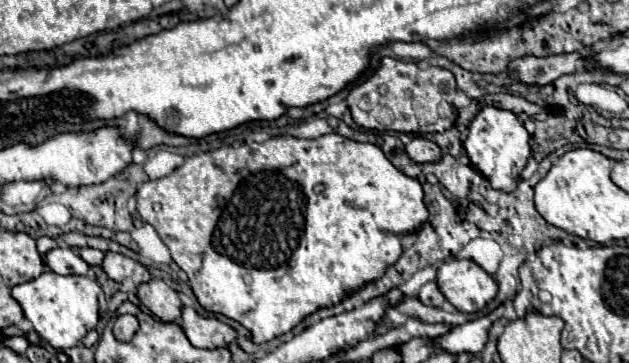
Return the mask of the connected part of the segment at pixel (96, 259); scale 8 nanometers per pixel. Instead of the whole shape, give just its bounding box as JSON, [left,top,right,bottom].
[80,247,104,266]

